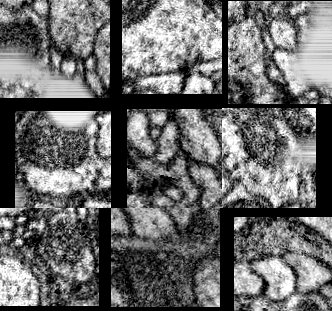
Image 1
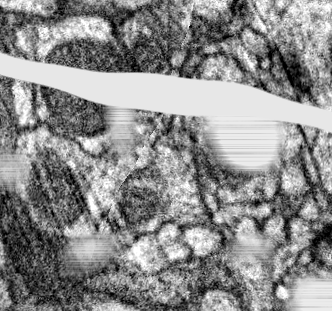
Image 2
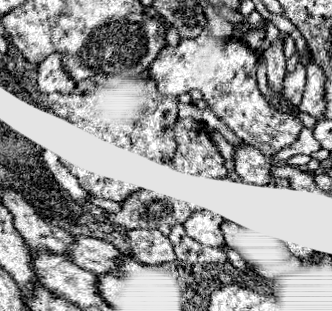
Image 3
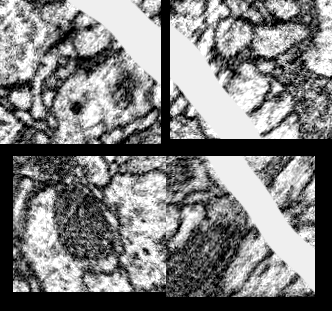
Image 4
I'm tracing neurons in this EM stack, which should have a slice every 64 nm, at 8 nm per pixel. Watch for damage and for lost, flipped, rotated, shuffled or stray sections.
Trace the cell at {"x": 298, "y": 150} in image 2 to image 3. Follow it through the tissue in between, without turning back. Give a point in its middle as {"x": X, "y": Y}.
{"x": 293, "y": 88}

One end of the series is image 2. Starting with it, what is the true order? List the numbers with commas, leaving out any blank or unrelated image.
2, 1, 4, 3

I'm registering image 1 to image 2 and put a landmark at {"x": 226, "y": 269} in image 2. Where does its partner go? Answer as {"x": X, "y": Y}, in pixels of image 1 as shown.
{"x": 217, "y": 136}

